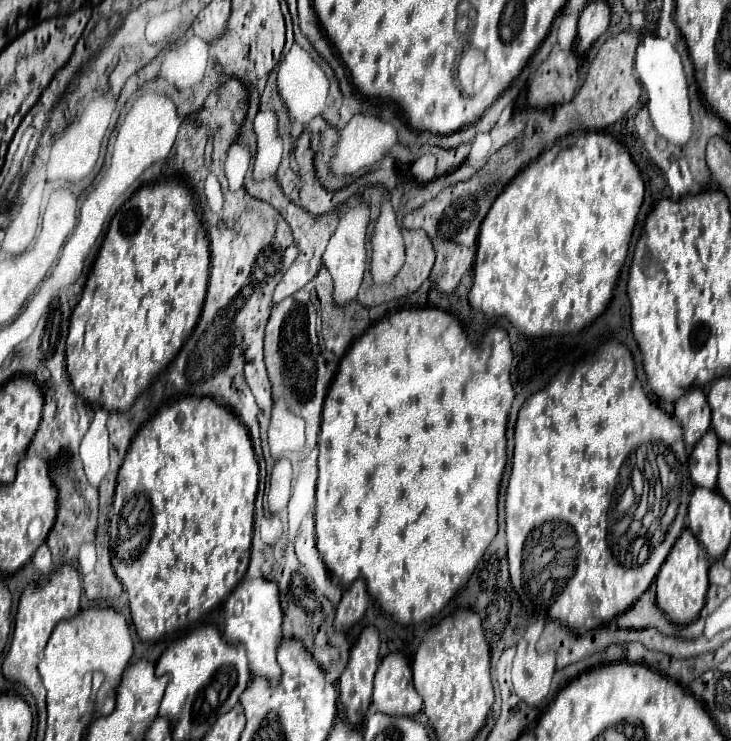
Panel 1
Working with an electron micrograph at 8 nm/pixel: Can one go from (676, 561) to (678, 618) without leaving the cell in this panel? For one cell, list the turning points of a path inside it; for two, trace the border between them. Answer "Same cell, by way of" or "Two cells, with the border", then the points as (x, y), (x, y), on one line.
Same cell, by way of (682, 593)

